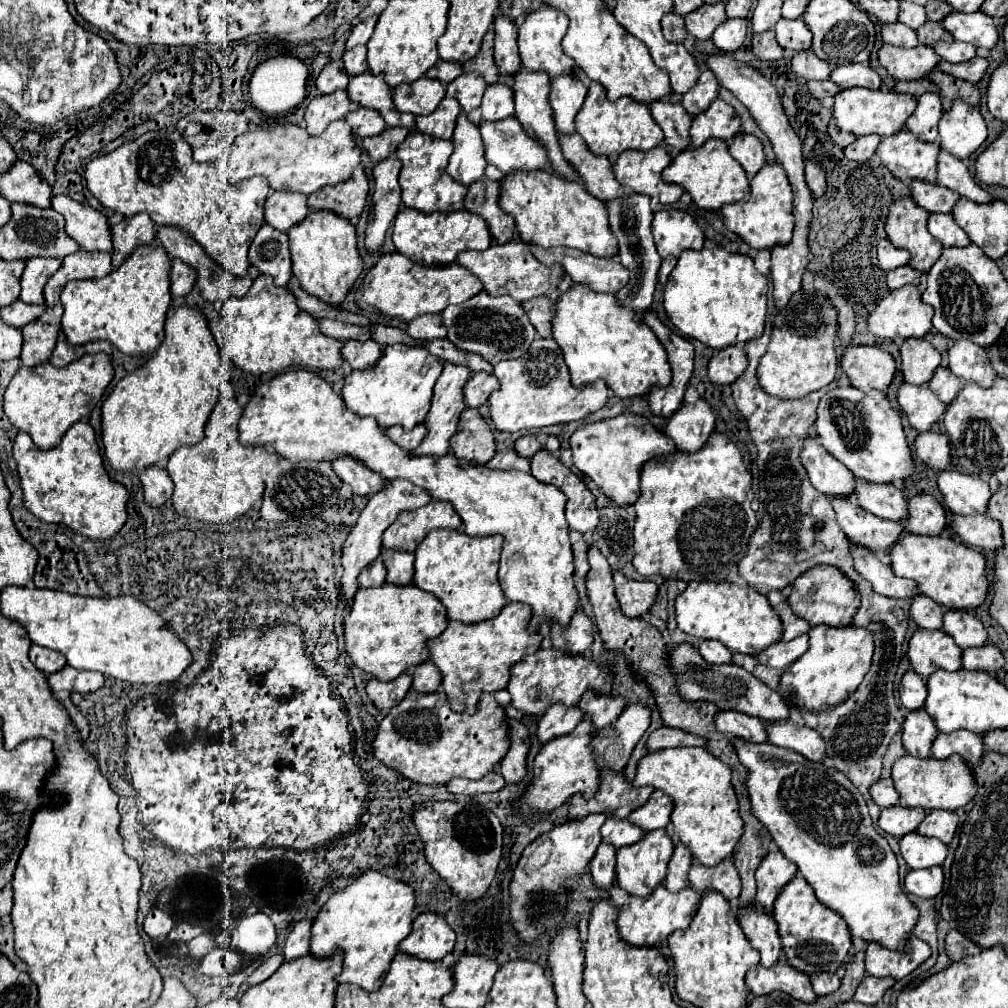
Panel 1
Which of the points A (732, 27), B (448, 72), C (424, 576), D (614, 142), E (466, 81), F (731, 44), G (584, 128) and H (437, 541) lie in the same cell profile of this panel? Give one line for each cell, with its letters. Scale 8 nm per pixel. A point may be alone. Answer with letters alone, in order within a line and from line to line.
A F
B
C H
D G
E

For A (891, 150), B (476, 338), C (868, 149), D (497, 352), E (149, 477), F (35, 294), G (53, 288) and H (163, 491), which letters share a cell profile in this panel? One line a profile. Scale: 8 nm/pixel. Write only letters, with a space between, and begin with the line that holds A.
A
B D
C
E H
F
G

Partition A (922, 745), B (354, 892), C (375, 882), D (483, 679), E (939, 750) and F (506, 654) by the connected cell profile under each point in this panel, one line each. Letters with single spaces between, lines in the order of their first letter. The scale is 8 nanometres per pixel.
A
B C
D F
E

